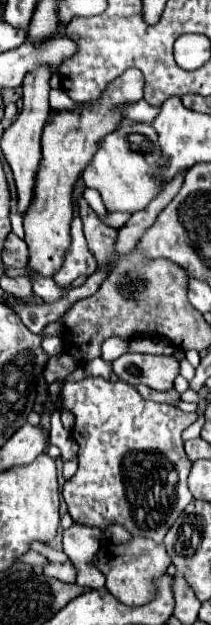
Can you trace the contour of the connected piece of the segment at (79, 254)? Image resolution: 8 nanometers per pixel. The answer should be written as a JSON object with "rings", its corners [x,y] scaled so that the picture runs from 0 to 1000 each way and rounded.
{"rings":[[[374,347],[336,357],[336,392],[308,405],[308,418],[289,430],[251,440],[270,459],[318,462],[374,440],[441,440],[460,430],[460,414],[422,405],[412,386],[393,379],[393,357]]]}

